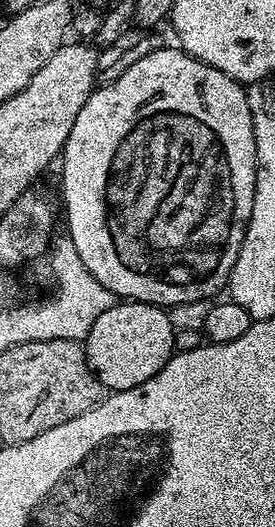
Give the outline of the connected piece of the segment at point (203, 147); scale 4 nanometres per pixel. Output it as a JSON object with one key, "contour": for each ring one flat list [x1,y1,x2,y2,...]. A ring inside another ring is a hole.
{"contour":[[174,48,155,49,152,53,137,58,120,77,113,78,108,85,100,84,89,95,85,107,81,107,81,115,77,115,77,123,73,123,73,131,69,131,69,139,63,144,61,154,61,162,63,161,63,205,67,208,68,230,66,229,66,232,70,236,73,247,77,247,77,255,81,259,81,263,90,271,93,279,97,279,97,283,101,283,109,292,115,294,116,298,128,301,144,301,160,307,170,307,177,303,193,303,194,301,211,301,222,294,219,293,222,289,224,292,228,288,233,263,237,263,237,255,241,251,241,243,245,239,245,231,253,211,253,195,255,194,255,136,253,135,253,115,249,111,246,88,240,82,234,81,229,75,225,75,225,71,217,71,217,67,209,67,209,63,201,63,196,57,190,57,183,52,182,48]]}

